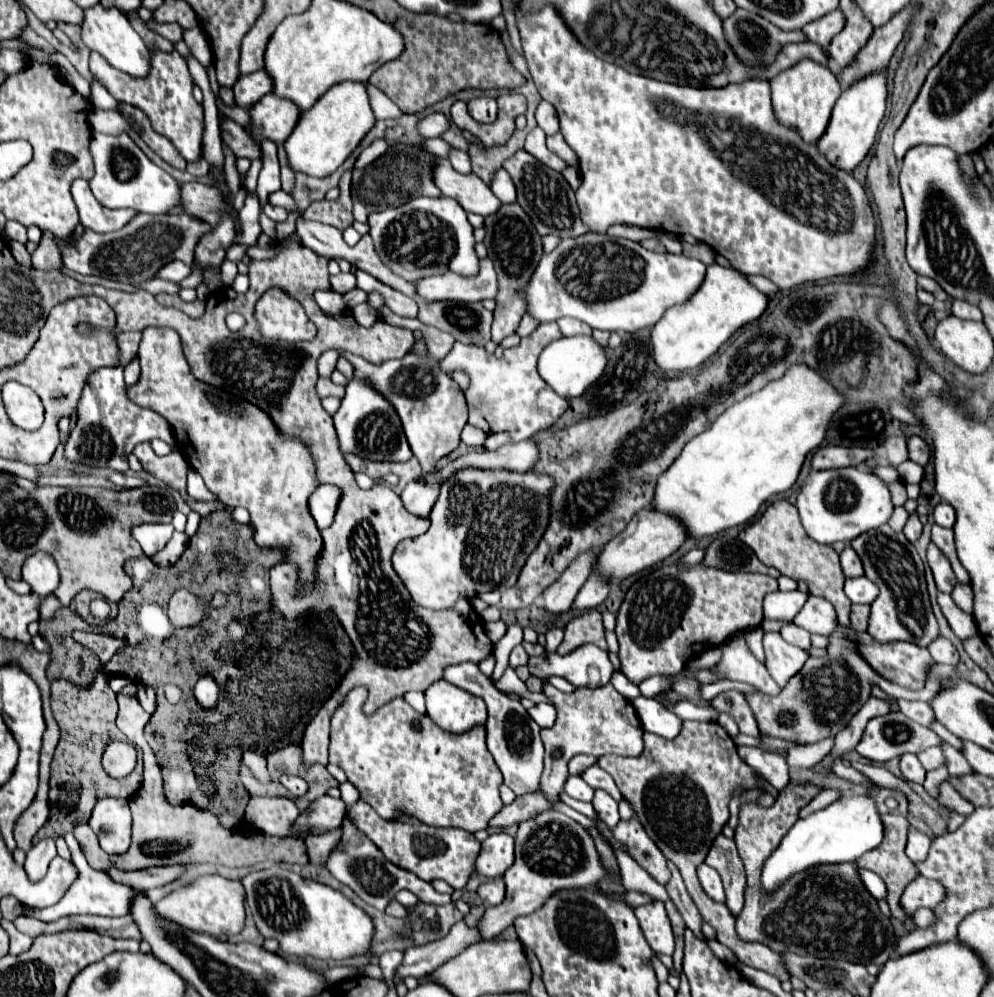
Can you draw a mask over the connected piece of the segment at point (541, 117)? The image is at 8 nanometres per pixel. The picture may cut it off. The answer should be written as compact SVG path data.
M541 102L537 112L535 112L535 118L537 118L537 124L545 130L545 134L557 134L559 132L559 118L557 118L557 112L555 108L549 104L549 102Z

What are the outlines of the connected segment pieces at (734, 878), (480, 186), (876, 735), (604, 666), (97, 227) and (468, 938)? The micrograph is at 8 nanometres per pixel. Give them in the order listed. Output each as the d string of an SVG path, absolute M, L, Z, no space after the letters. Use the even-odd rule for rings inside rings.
M717 836L717 840L713 842L705 864L715 868L721 876L721 882L725 886L726 901L731 914L737 916L743 908L743 892L745 892L745 870L743 870L743 862L737 854L735 842L731 838L725 836Z
M435 156L435 186L443 196L455 198L465 212L489 216L501 206L497 196L475 174L459 174L447 158Z
M889 712L885 716L877 716L873 718L867 728L865 728L865 734L856 747L856 751L863 756L863 758L869 758L873 762L887 762L891 758L899 758L901 754L919 754L931 746L941 746L941 738L935 736L935 732L931 732L929 728L909 720L905 714L901 712Z
M583 644L565 656L547 652L539 658L531 658L529 672L541 680L547 680L549 676L561 676L577 688L597 688L609 682L615 668L609 662L605 650L591 644Z
M75 180L71 184L71 196L75 200L81 224L95 232L115 232L123 228L137 214L135 210L123 212L123 210L109 210L101 206L91 194L87 180Z
M457 922L451 928L451 932L439 942L431 942L427 946L411 946L403 956L403 962L395 970L395 976L399 976L401 980L407 976L415 976L415 978L429 976L469 944L481 942L479 938L481 938L479 930L467 928L465 922Z

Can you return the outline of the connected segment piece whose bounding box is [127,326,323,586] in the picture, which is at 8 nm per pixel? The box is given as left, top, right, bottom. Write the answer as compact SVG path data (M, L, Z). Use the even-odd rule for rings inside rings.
M147 328L143 330L143 340L139 344L139 364L141 378L139 382L127 390L129 398L143 408L151 408L159 412L173 428L175 440L184 454L188 457L189 466L201 474L205 486L219 496L227 506L243 506L251 514L251 526L255 528L255 542L259 546L281 546L287 548L285 562L295 562L299 566L299 580L305 586L313 584L315 564L313 558L321 552L321 534L309 514L307 500L311 492L317 488L315 466L309 450L301 442L287 440L271 418L261 412L257 406L247 406L247 412L233 400L231 394L221 392L205 382L199 382L183 356L179 334L171 328Z

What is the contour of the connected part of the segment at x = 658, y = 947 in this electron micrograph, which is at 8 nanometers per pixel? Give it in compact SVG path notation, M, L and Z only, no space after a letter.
M655 900L651 904L637 906L635 916L641 924L641 930L651 950L655 954L673 954L673 932L663 902Z

